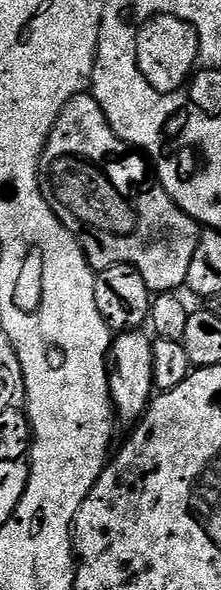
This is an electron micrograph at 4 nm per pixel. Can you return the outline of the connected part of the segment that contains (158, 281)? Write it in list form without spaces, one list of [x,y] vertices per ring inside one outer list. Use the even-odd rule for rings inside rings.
[[[91,94],[73,96],[71,102],[67,102],[67,106],[63,106],[63,110],[59,114],[59,118],[55,122],[55,126],[51,130],[51,134],[45,143],[45,149],[41,155],[41,161],[39,162],[37,181],[41,184],[43,198],[47,198],[47,206],[51,206],[51,210],[59,218],[59,222],[63,222],[63,226],[67,226],[67,230],[71,230],[73,237],[80,242],[81,248],[85,252],[85,256],[88,258],[89,264],[94,270],[102,272],[116,264],[129,264],[135,270],[139,270],[143,282],[147,282],[150,293],[177,292],[185,288],[187,269],[191,266],[191,257],[195,254],[195,246],[199,246],[199,238],[203,231],[202,225],[192,220],[192,218],[173,201],[171,194],[167,194],[167,190],[161,185],[161,181],[157,178],[157,169],[154,168],[152,160],[150,160],[140,148],[134,148],[133,145],[129,144],[123,138],[119,138],[115,134],[115,130],[111,130],[111,126],[107,122],[107,118],[103,114],[99,102]]]

